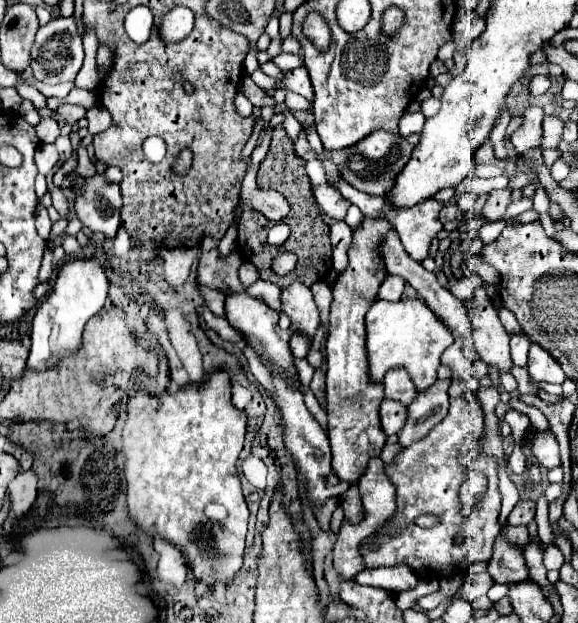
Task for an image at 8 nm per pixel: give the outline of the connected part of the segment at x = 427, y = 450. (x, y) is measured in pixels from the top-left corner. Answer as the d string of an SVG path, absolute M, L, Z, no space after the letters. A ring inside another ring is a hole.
M467 396L451 398L449 414L439 422L427 438L415 442L409 448L403 448L391 464L385 464L385 474L397 490L397 508L395 512L373 532L373 540L363 546L365 568L397 566L407 564L419 580L450 577L471 566L473 554L475 562L483 560L481 548L487 542L487 536L481 534L487 528L493 528L493 538L499 534L499 512L501 512L501 494L497 486L497 460L483 452L485 438L485 414L479 402L467 400ZM469 470L479 470L489 478L487 492L475 506L469 518L463 518L459 488L465 482ZM419 514L437 514L441 520L433 528L419 528L413 520ZM465 528L465 544L453 544L453 534Z

